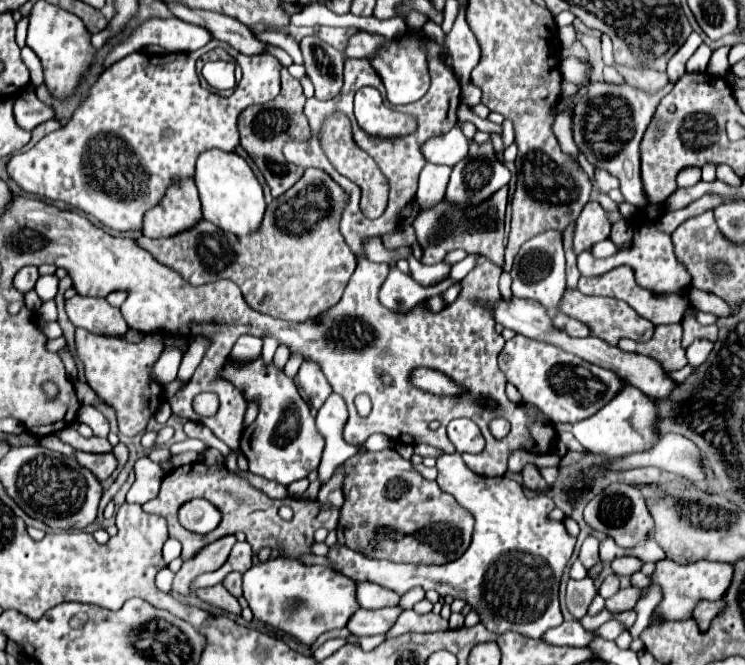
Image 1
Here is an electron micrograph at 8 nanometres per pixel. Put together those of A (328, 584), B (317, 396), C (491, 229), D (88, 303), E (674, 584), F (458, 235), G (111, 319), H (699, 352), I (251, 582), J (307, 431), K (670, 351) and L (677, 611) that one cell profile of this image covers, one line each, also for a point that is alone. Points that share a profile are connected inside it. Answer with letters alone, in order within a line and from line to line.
A I
B
C F
D G
E L
H
J
K

